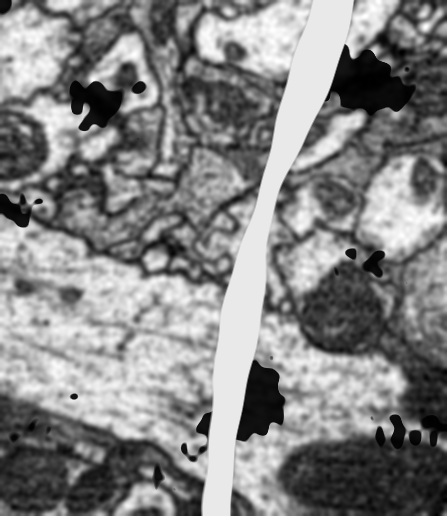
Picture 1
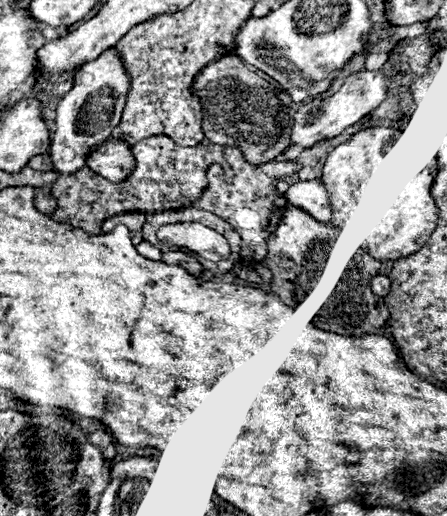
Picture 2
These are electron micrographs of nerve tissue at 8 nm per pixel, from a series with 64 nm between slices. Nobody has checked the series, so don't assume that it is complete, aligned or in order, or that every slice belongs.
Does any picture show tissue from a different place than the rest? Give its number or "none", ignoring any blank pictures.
none

